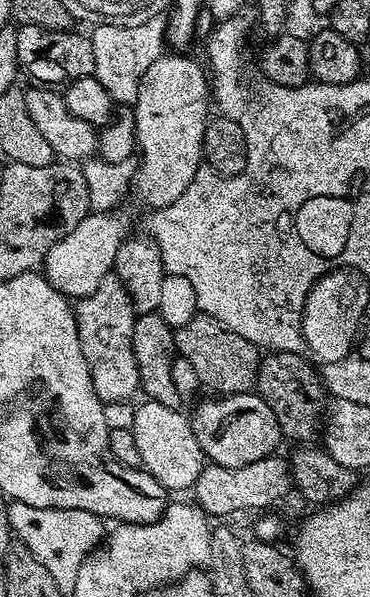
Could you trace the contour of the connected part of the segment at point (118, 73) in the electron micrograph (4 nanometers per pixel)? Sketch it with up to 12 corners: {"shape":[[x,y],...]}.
{"shape":[[162,17],[90,31],[94,78],[134,104],[165,51]]}

